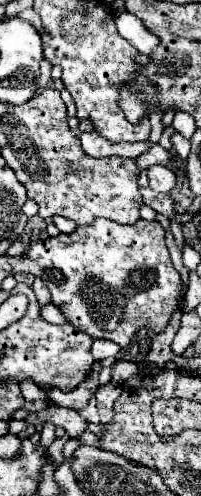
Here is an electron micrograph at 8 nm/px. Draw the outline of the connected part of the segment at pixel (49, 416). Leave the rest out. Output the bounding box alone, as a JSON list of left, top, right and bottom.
[24,406,86,438]

